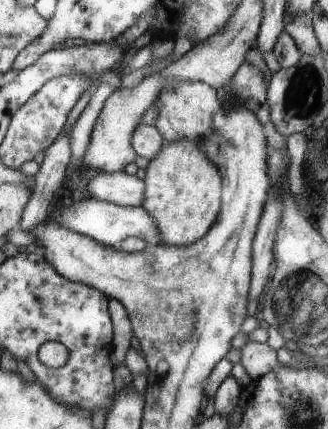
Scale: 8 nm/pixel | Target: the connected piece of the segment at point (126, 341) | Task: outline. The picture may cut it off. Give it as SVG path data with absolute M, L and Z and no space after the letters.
M110 299L110 312L114 321L111 361L112 365L116 366L125 361L125 355L131 347L131 339L135 333L127 307L123 306L118 300Z

